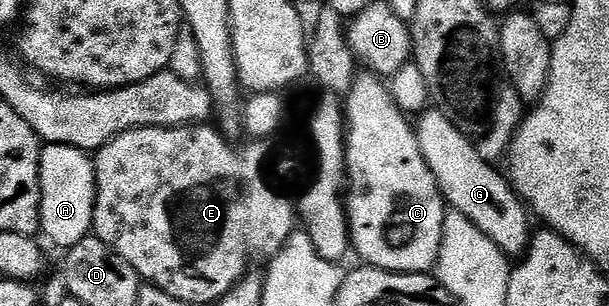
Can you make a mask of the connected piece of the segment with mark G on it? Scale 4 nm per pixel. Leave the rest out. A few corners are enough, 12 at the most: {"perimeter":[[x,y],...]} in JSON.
{"perimeter":[[444,112],[418,120],[444,201],[508,258],[526,256],[528,205]]}

